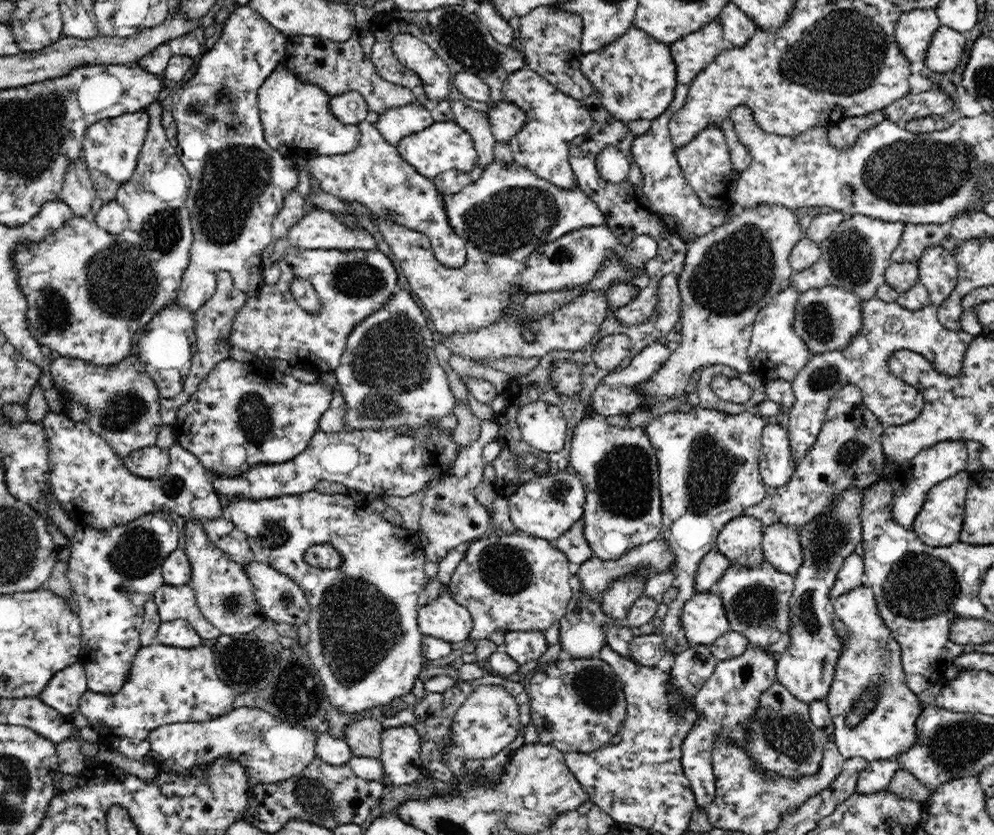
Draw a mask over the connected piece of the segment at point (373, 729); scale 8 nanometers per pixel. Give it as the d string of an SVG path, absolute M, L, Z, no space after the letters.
M362 718L346 726L343 739L347 741L352 756L379 758L382 752L381 732L384 729L376 718Z

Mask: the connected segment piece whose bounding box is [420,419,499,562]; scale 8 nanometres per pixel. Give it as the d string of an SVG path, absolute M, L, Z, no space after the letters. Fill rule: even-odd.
M491 420L481 421L481 433L472 446L464 448L459 452L460 460L470 462L470 470L464 478L453 477L443 478L437 485L426 489L424 498L421 501L421 530L425 532L429 543L424 547L424 554L427 562L440 562L444 555L462 542L471 542L481 539L484 532L488 530L488 523L491 518L490 511L484 508L474 496L473 488L476 488L484 478L484 467L482 453L485 446L497 440L499 431L498 423Z

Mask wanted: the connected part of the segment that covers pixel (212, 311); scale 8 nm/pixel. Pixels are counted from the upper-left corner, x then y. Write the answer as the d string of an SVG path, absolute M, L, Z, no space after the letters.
M222 270L217 273L214 295L194 314L194 319L196 319L196 326L194 326L196 346L182 392L176 394L174 398L161 397L160 416L163 424L171 425L175 421L178 410L190 400L190 396L197 390L199 382L206 378L206 375L218 362L229 358L230 348L232 348L230 342L232 321L238 310L246 304L246 300L248 300L247 295L235 287L233 278L228 271Z

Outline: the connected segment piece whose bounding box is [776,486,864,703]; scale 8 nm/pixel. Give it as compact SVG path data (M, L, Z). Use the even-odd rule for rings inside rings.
M854 486L832 498L828 511L812 518L806 526L800 526L802 564L795 574L789 602L791 644L780 654L776 671L777 681L802 702L826 699L834 681L839 656L843 654L844 640L834 633L832 626L837 616L829 592L845 558L854 553L856 544L862 540L860 514L863 506L864 489Z

